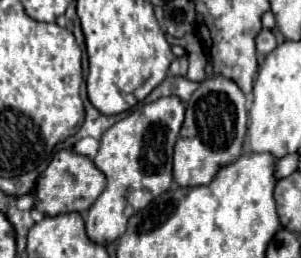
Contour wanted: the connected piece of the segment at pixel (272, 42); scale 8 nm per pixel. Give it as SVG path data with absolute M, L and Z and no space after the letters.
M261 30L257 36L257 52L259 54L269 54L277 48L277 40L275 34L271 30Z

